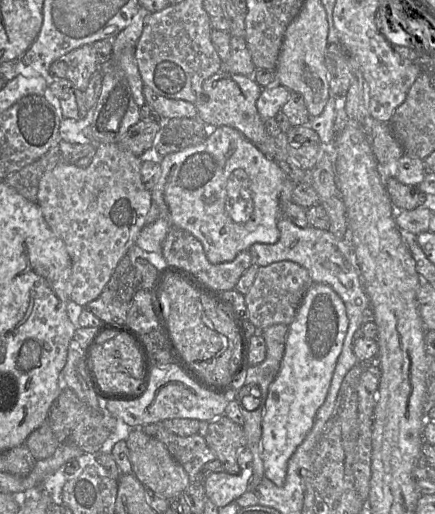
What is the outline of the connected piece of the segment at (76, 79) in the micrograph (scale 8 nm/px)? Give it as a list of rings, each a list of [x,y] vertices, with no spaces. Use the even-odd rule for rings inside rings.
[[[83,45],[64,55],[60,60],[67,64],[66,79],[74,88],[85,91],[92,75],[98,69],[97,54],[93,45]]]

